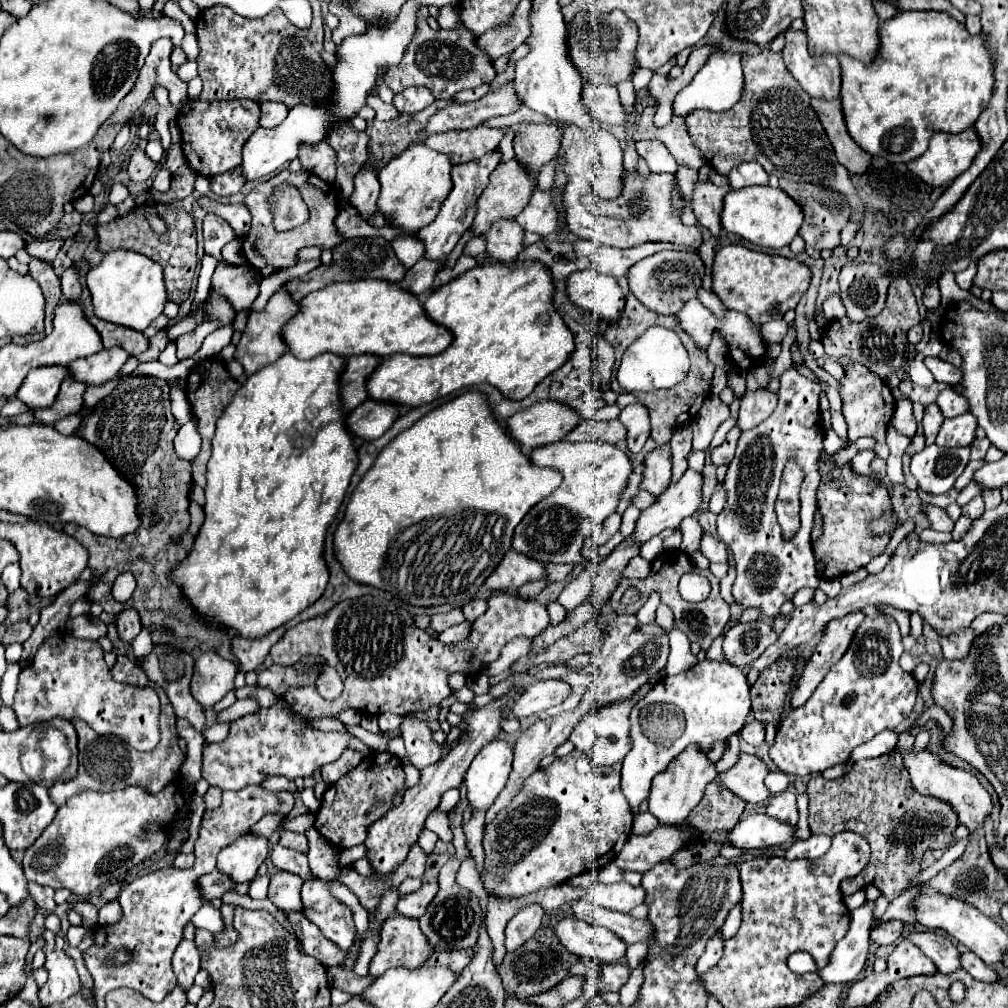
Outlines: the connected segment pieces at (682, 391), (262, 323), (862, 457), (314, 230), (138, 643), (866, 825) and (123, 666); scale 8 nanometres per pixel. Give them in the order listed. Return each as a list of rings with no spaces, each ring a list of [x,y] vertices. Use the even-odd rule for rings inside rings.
[[[672,327],[676,329],[676,333],[680,335],[686,351],[690,353],[690,371],[688,375],[684,377],[684,381],[680,381],[676,387],[672,389],[660,389],[660,391],[654,391],[654,393],[636,393],[636,397],[648,407],[650,411],[650,423],[652,423],[652,431],[650,431],[650,437],[658,443],[658,445],[664,445],[670,441],[672,433],[686,425],[686,421],[692,421],[696,417],[696,413],[700,411],[702,407],[702,401],[708,397],[710,393],[710,383],[712,383],[712,375],[714,375],[714,365],[712,361],[708,359],[706,351],[700,351],[700,347],[696,347],[690,339],[688,333],[684,333],[682,329],[678,327]]]
[[[280,287],[278,291],[274,291],[262,311],[254,311],[254,309],[250,311],[248,321],[246,321],[246,329],[244,329],[242,339],[240,339],[236,353],[234,353],[234,359],[238,359],[244,365],[244,371],[248,375],[256,373],[258,369],[262,369],[268,363],[274,363],[282,353],[286,353],[288,345],[282,339],[282,327],[294,315],[298,315],[298,311],[300,311],[300,301],[296,301],[286,287]]]
[[[864,450],[854,456],[853,469],[858,474],[874,477],[876,481],[882,481],[870,467],[871,461],[876,457],[873,450]]]
[[[284,169],[280,171],[278,175],[274,175],[272,179],[256,185],[244,199],[244,205],[248,207],[250,215],[252,215],[252,229],[250,233],[244,237],[244,243],[242,243],[242,251],[248,259],[250,265],[254,265],[264,277],[268,277],[270,273],[278,271],[278,269],[284,269],[284,267],[290,267],[296,263],[296,253],[298,249],[302,247],[310,247],[310,245],[316,245],[320,249],[328,249],[332,251],[334,247],[338,247],[342,241],[346,241],[344,235],[340,235],[340,231],[336,229],[336,217],[338,217],[338,193],[334,191],[334,185],[330,183],[324,183],[324,179],[320,177],[314,177],[310,171],[306,169],[300,169],[300,171],[290,171],[290,169]],[[282,181],[288,181],[288,183],[294,183],[300,191],[302,191],[302,197],[310,209],[310,219],[300,225],[300,227],[294,227],[290,231],[284,231],[284,233],[278,233],[272,225],[272,213],[268,209],[268,197],[272,193],[274,187],[278,187]]]
[[[142,629],[142,631],[134,637],[132,647],[134,647],[134,655],[136,655],[136,657],[144,657],[144,653],[146,653],[146,651],[150,651],[150,647],[152,647],[150,631],[144,631],[144,629]]]
[[[898,751],[876,759],[856,761],[850,773],[838,779],[824,779],[822,775],[810,779],[806,791],[810,797],[810,831],[814,835],[826,833],[828,837],[834,837],[840,831],[856,831],[868,839],[872,849],[872,857],[864,871],[852,879],[844,879],[844,895],[866,885],[876,885],[882,895],[892,901],[920,875],[924,851],[946,849],[952,843],[952,833],[958,827],[952,805],[936,797],[920,795],[910,783],[902,781],[910,781],[910,777],[900,763]]]
[[[118,655],[116,665],[112,669],[112,677],[120,683],[132,683],[132,685],[150,685],[152,681],[144,675],[140,667],[136,667],[134,661],[130,661],[126,655]]]

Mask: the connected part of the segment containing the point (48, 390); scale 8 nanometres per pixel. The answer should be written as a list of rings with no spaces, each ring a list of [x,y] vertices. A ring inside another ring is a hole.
[[[36,367],[36,371],[28,373],[16,397],[24,401],[30,409],[50,407],[58,395],[60,383],[70,373],[70,367]]]

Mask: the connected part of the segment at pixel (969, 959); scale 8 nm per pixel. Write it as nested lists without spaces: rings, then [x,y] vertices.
[[[972,951],[962,953],[960,959],[962,959],[962,961],[960,961],[960,963],[962,963],[962,969],[966,969],[974,979],[978,979],[978,981],[988,981],[988,983],[992,983],[992,981],[998,979],[996,973],[994,973],[988,965],[984,965],[984,961],[982,961],[980,957],[972,955]]]

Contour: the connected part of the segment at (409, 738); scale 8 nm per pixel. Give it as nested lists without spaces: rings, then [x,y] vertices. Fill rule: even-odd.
[[[404,717],[402,737],[406,741],[408,759],[416,769],[424,769],[436,763],[436,759],[442,755],[442,745],[432,739],[432,729],[422,721]]]

